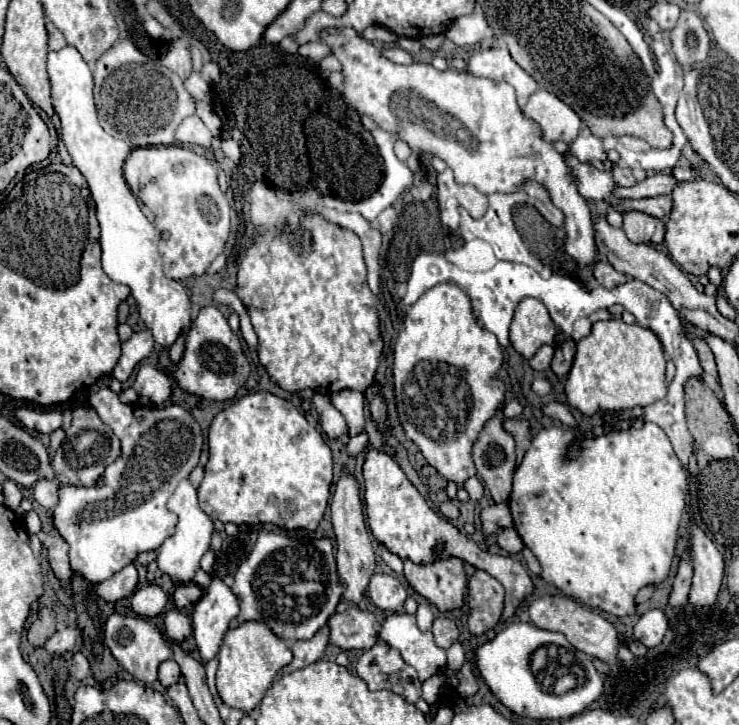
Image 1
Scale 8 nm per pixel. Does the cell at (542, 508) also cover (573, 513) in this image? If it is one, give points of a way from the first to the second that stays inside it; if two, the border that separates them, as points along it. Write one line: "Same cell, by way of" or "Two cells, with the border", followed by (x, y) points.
Same cell, by way of (552, 521), (570, 523)

